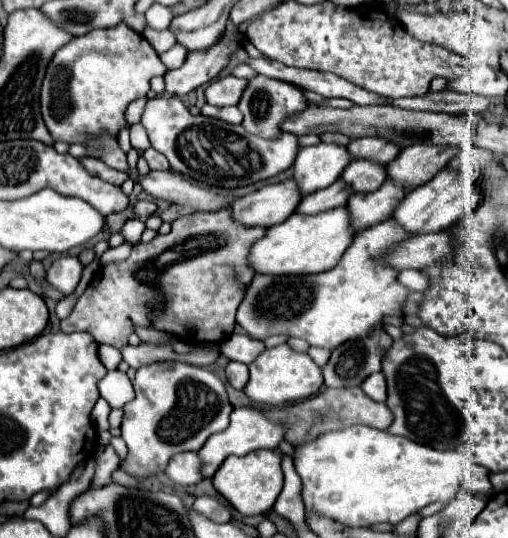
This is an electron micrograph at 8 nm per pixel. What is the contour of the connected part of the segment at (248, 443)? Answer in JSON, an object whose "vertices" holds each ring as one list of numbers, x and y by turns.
{"vertices":[[252,407,234,409,230,415,230,425,224,431,212,435,212,439,208,439,208,443,204,443,204,447,198,451,204,463,204,477,212,477,228,455,246,455,256,449,276,449,278,443,284,439,284,431,286,427,280,421,276,423,274,419,268,419,258,409,252,409]]}

